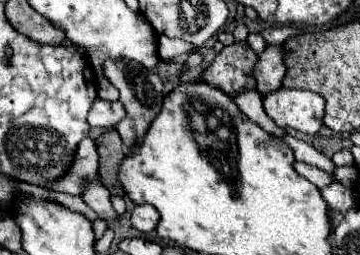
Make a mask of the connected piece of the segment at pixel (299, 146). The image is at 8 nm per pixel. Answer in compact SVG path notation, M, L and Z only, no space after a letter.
M286 136L284 142L292 148L298 162L308 162L308 164L314 164L314 166L334 174L334 162L330 158L326 158L322 152L318 152L316 148L312 148L310 144L306 144L306 142L298 140L298 138L292 138L292 136Z

